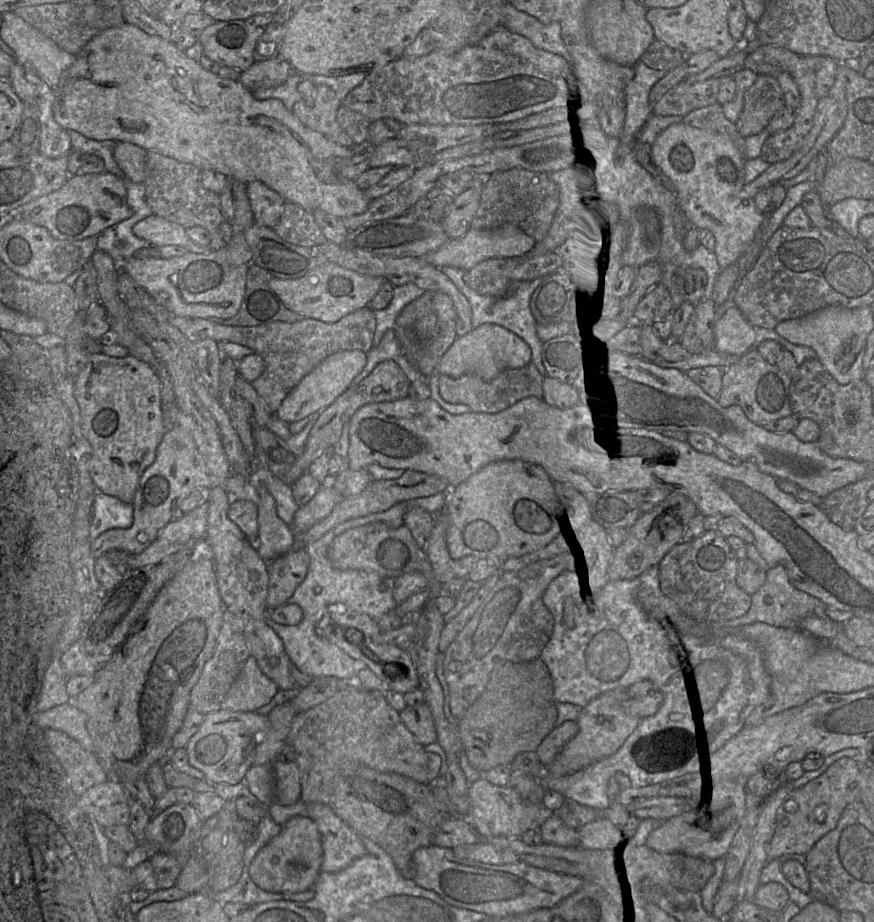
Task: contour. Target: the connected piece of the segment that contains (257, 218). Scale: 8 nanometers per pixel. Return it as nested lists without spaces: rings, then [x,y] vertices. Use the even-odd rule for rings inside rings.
[[[261,182],[248,183],[247,197],[254,223],[273,229],[285,210],[286,202]]]

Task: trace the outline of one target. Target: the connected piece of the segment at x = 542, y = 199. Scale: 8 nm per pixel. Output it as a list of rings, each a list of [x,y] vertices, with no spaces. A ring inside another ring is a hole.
[[[515,168],[484,179],[479,207],[470,229],[495,229],[506,224],[519,227],[536,243],[547,235],[559,206],[559,190],[549,174]]]

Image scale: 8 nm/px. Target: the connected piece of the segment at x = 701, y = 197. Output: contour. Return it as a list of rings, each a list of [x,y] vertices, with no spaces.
[[[679,122],[670,125],[657,136],[651,145],[651,156],[654,164],[671,182],[687,223],[699,230],[707,229],[713,234],[713,252],[721,270],[734,263],[755,241],[765,217],[757,209],[754,198],[740,197],[740,191],[746,184],[746,158],[743,152],[724,134]]]

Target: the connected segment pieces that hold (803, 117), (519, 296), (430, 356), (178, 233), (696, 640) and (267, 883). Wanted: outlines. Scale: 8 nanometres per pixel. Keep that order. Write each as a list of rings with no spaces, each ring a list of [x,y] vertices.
[[[761,45],[758,49],[746,56],[743,64],[743,68],[750,69],[758,75],[767,74],[776,76],[780,72],[786,72],[792,77],[799,89],[801,98],[800,105],[794,110],[793,128],[803,137],[811,130],[819,102],[815,91],[816,72],[807,65],[805,56],[813,55],[798,55],[780,46]]]
[[[443,267],[441,271],[447,275],[455,287],[465,296],[471,307],[471,329],[468,333],[484,324],[503,327],[521,339],[531,350],[531,364],[539,371],[544,379],[544,369],[541,360],[542,344],[536,333],[536,322],[529,308],[529,301],[533,292],[551,275],[546,275],[531,281],[512,282],[503,297],[480,295],[464,283],[465,271],[455,267]]]
[[[424,292],[401,310],[394,325],[395,336],[402,354],[410,366],[419,374],[419,378],[428,378],[431,374],[438,373],[433,372],[433,367],[456,339],[455,327],[456,312],[453,303],[447,295],[441,292]]]
[[[156,215],[139,221],[133,227],[133,232],[136,237],[153,247],[180,245],[195,253],[209,253],[212,250],[210,246],[195,244],[187,236],[185,227]]]
[[[579,553],[577,556],[572,557],[572,566],[569,571],[563,574],[552,573],[552,575],[543,581],[535,589],[535,601],[537,601],[537,605],[541,610],[547,610],[550,614],[550,629],[549,636],[547,636],[547,641],[542,646],[534,660],[540,661],[544,665],[549,675],[550,700],[571,704],[579,703],[588,697],[596,697],[609,691],[621,690],[632,682],[638,680],[648,680],[652,683],[652,690],[660,693],[662,702],[655,714],[636,718],[632,722],[631,727],[617,742],[614,748],[593,764],[571,775],[566,775],[559,778],[547,776],[543,779],[538,779],[541,785],[545,789],[550,789],[558,793],[565,800],[572,800],[580,805],[593,808],[595,810],[604,810],[610,806],[610,799],[606,794],[606,784],[610,776],[615,775],[616,773],[621,773],[627,776],[630,782],[629,788],[639,788],[647,785],[660,784],[665,780],[693,772],[701,763],[717,753],[744,727],[745,720],[750,713],[757,706],[764,703],[770,695],[771,676],[765,666],[762,648],[753,641],[741,637],[737,634],[737,632],[733,631],[738,630],[742,626],[756,622],[762,622],[781,628],[798,628],[798,623],[800,620],[811,614],[815,614],[822,618],[827,617],[825,613],[825,607],[827,606],[819,599],[795,588],[791,584],[787,572],[782,565],[769,567],[766,573],[765,583],[750,596],[751,605],[743,616],[721,623],[709,623],[712,626],[713,636],[694,636],[690,634],[690,631],[698,622],[687,616],[673,600],[662,593],[659,579],[659,565],[649,567],[641,575],[634,579],[618,581],[609,580],[603,586],[595,586],[583,572],[583,569],[580,565]]]
[[[297,815],[282,825],[281,831],[264,845],[253,858],[248,872],[259,888],[272,892],[298,892],[309,889],[320,872],[321,837],[315,822]]]

